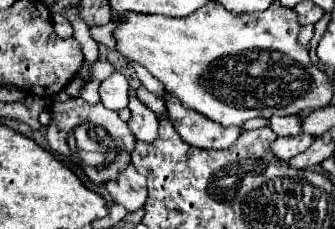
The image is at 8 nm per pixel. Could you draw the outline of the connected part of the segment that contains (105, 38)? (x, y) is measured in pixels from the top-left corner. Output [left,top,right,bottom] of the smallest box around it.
[90,21,116,49]

